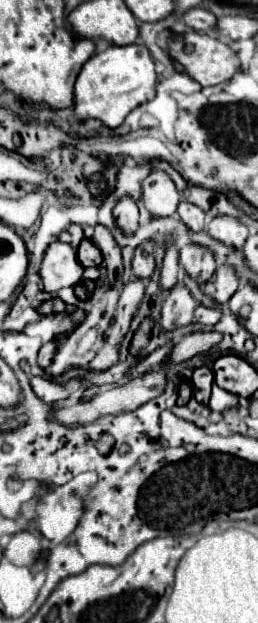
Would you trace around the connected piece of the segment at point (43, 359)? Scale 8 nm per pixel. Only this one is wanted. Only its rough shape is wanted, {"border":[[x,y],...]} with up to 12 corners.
{"border":[[48,342],[38,352],[38,364],[46,370],[52,364],[56,342]]}

